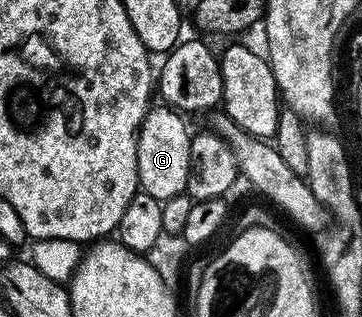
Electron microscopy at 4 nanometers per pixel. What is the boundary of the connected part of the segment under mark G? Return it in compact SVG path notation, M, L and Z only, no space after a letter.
M172 107L162 108L150 108L141 124L137 144L137 180L140 188L159 202L186 192L191 140L191 129L185 126L186 118Z

